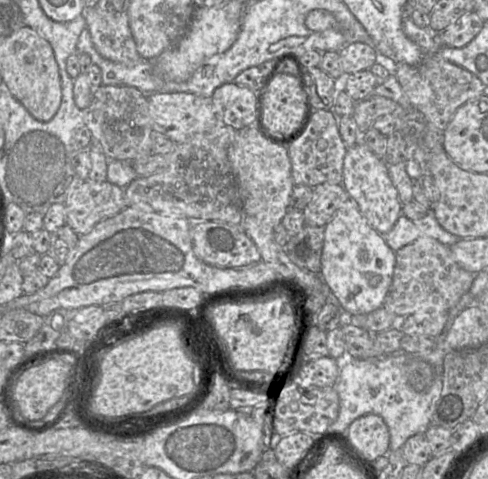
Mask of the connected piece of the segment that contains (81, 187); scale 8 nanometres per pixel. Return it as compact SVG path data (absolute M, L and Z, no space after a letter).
M83 180L68 195L65 206L65 221L79 236L89 233L102 220L115 216L127 207L124 188L108 181Z

